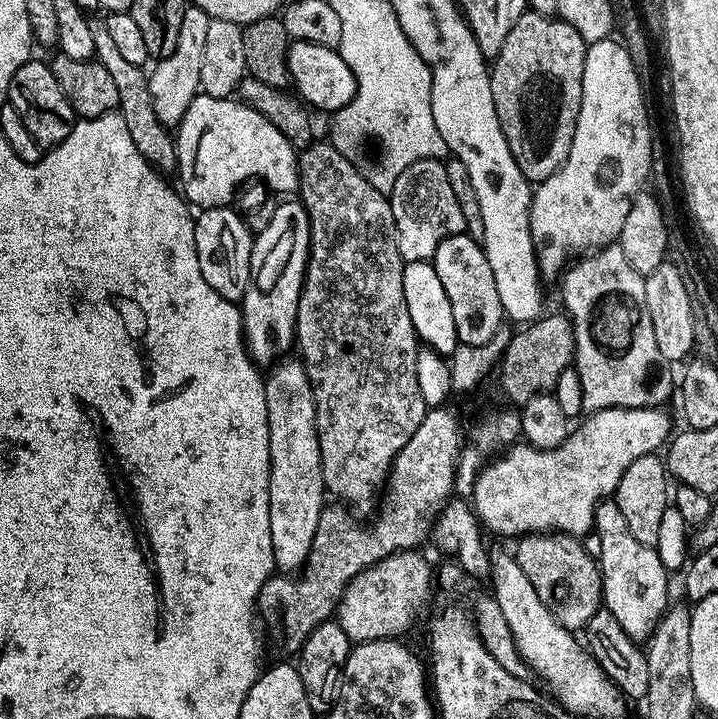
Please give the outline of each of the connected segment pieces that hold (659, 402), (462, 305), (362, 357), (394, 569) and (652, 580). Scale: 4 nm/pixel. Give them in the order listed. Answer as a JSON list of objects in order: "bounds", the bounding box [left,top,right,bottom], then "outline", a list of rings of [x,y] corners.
[{"bounds":[559,243,674,414],"outline":[[[619,243],[608,244],[605,248],[595,249],[573,259],[559,277],[559,284],[560,296],[564,299],[563,311],[572,321],[576,347],[574,367],[578,370],[579,381],[582,382],[584,412],[591,414],[607,408],[623,408],[626,402],[646,402],[650,408],[667,405],[667,400],[674,396],[673,365],[666,358],[662,358],[662,350],[658,350],[658,342],[654,338],[654,326],[644,304],[644,277],[638,270],[634,270],[634,266],[630,266]]]},{"bounds":[430,231,506,346],"outline":[[[467,231],[447,236],[438,242],[438,250],[434,250],[430,263],[450,300],[459,343],[483,346],[506,320],[502,298],[498,298],[498,286],[494,283],[494,270],[490,270],[483,243],[477,237],[469,236]]]},{"bounds":[295,142,426,515],"outline":[[[330,142],[309,144],[299,153],[298,159],[300,161],[298,199],[303,204],[310,222],[310,250],[308,251],[308,265],[304,271],[302,294],[298,302],[295,343],[298,345],[299,359],[304,361],[304,369],[310,378],[310,386],[314,394],[316,429],[318,430],[318,446],[322,454],[324,486],[331,495],[332,492],[336,495],[333,497],[337,501],[350,506],[353,513],[361,514],[360,512],[362,512],[371,515],[374,510],[374,501],[381,495],[388,479],[388,471],[392,468],[398,450],[402,450],[402,446],[406,446],[406,442],[410,442],[414,430],[418,430],[418,426],[424,420],[426,411],[422,390],[418,390],[418,337],[410,318],[410,312],[407,310],[406,297],[403,294],[402,278],[406,262],[398,254],[391,199],[385,193],[374,190],[374,186],[370,186],[370,182],[357,165],[353,164],[351,160],[347,160]]]},{"bounds":[338,550,434,642],"outline":[[[420,550],[395,552],[382,558],[376,564],[363,568],[346,587],[338,605],[338,622],[342,630],[346,630],[349,640],[363,642],[366,640],[386,640],[403,637],[403,632],[412,628],[412,623],[420,616],[420,607],[432,596],[432,580],[434,584],[434,568]]]},{"bounds":[592,499,670,642],"outline":[[[615,499],[600,501],[592,523],[594,535],[598,538],[598,542],[602,542],[598,563],[604,591],[603,607],[608,608],[610,614],[614,614],[615,620],[622,626],[622,630],[626,630],[630,639],[637,642],[647,641],[670,604],[669,569],[666,567],[665,557],[663,560],[656,548],[642,546],[642,542],[636,541],[634,534],[630,534],[630,526],[622,510],[618,510]]]}]

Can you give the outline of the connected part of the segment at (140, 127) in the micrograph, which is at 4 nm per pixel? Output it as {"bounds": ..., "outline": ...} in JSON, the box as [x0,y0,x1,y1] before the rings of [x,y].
{"bounds":[89,17,176,173],"outline":[[[91,17],[89,24],[90,31],[93,32],[95,59],[109,71],[110,78],[113,79],[114,86],[118,89],[118,114],[126,122],[126,128],[130,133],[130,138],[133,139],[134,144],[138,147],[138,153],[148,159],[148,163],[152,165],[153,169],[159,170],[161,173],[173,171],[176,168],[175,139],[169,129],[158,122],[157,115],[154,113],[147,71],[141,65],[127,61],[119,53],[119,49],[115,46],[115,41],[111,40],[111,35],[107,33],[101,17]]]}

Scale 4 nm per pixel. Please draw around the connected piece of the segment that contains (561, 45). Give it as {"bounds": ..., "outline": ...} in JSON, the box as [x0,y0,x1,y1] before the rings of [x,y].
{"bounds":[491,10,588,182],"outline":[[[529,10],[514,22],[510,34],[506,34],[506,42],[502,42],[502,50],[491,61],[494,110],[498,110],[498,122],[502,122],[506,146],[510,146],[514,162],[518,162],[518,170],[522,170],[530,182],[539,182],[554,174],[570,154],[570,142],[574,142],[578,110],[582,106],[582,74],[587,53],[588,45],[574,26],[555,15],[544,16]]]}

